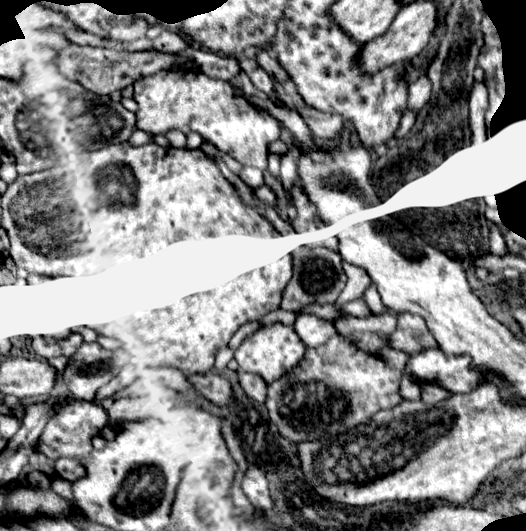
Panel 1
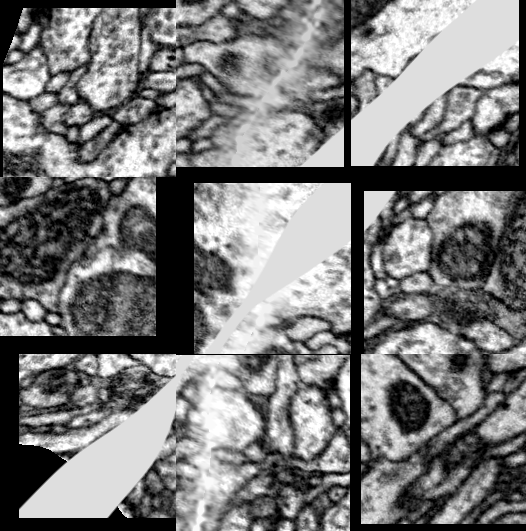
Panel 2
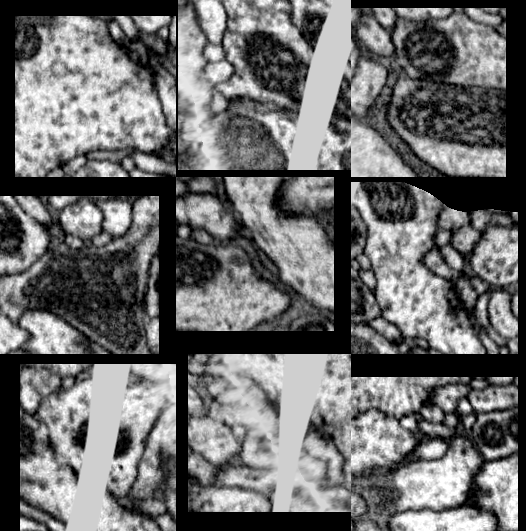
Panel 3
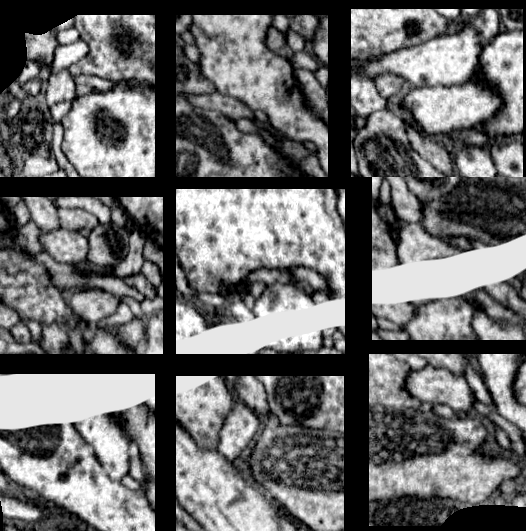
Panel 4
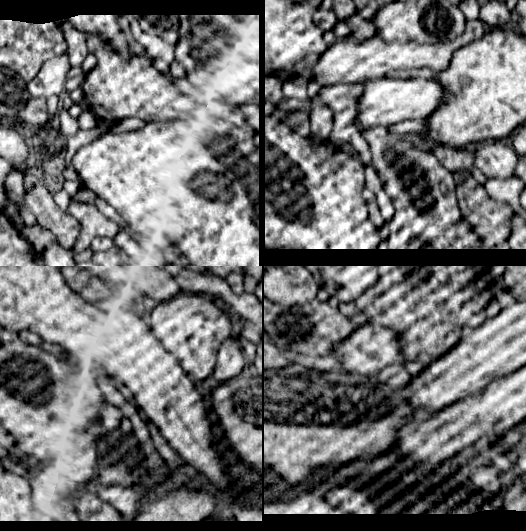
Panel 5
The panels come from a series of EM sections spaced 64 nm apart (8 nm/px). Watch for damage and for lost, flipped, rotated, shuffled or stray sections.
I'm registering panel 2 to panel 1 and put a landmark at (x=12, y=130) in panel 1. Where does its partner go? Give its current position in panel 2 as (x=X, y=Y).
(x=8, y=285)

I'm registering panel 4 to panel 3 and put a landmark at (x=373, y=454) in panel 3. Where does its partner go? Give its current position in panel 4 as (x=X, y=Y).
(x=401, y=32)

